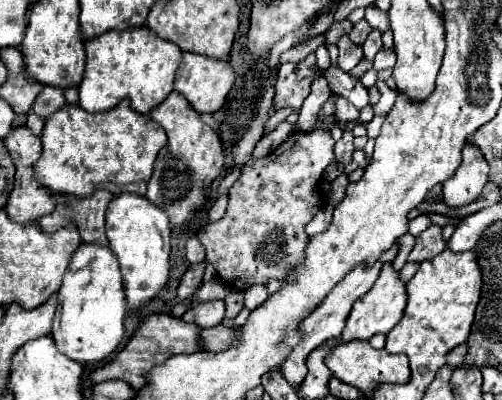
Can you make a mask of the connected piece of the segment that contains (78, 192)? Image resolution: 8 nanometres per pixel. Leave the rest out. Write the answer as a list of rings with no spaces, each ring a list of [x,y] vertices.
[[[122,99],[116,107],[104,111],[104,113],[88,113],[80,105],[64,105],[50,117],[46,117],[44,131],[42,131],[42,155],[34,163],[36,179],[46,185],[50,191],[56,193],[72,193],[76,197],[88,197],[94,189],[108,189],[110,193],[146,193],[148,177],[152,175],[152,165],[158,155],[158,149],[166,145],[166,133],[164,129],[150,119],[148,115],[142,115],[130,107],[128,99]]]

